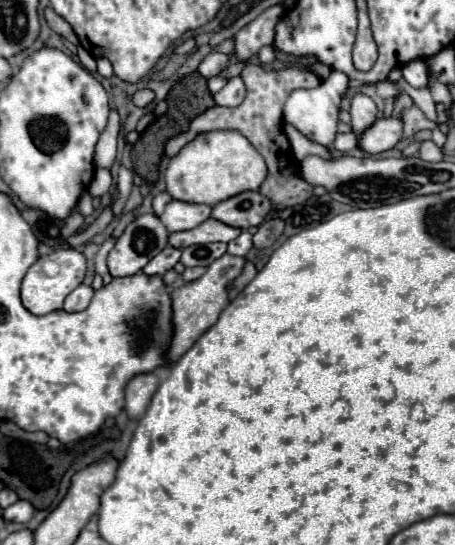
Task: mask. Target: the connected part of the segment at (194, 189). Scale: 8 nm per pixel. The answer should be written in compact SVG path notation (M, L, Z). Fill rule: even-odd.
M212 130L198 134L180 150L166 168L166 190L174 200L214 206L246 190L258 190L268 170L258 150L236 130Z

